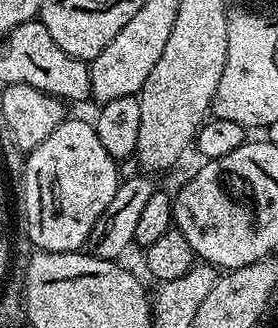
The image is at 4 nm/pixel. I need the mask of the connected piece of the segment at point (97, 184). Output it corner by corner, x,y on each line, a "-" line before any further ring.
66,118
59,126
54,130
54,134
50,134
50,138
46,138
46,142
42,142
37,148
31,149
27,153
24,161
24,178
22,181
22,187
24,187
24,204
28,209
24,212
24,224
30,242
33,249
41,252
79,252
85,247
90,238
90,230
94,230
94,222
98,222
98,218
102,218
102,210
106,210
106,206
110,206
110,202
114,198
117,188
122,183
122,176
116,173
117,161
112,158
111,154
106,152
106,149
99,142
98,134
95,127
91,123
88,124
84,120
72,120
72,118

